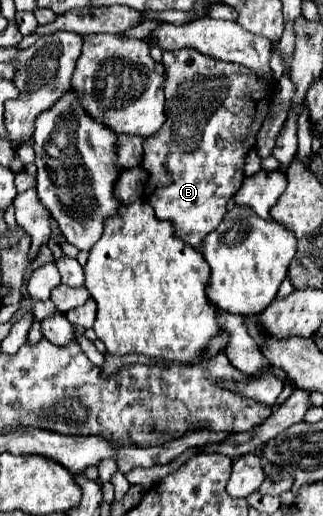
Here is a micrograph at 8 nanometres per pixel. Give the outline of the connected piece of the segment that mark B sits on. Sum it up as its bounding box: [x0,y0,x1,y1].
[143,49,273,247]

